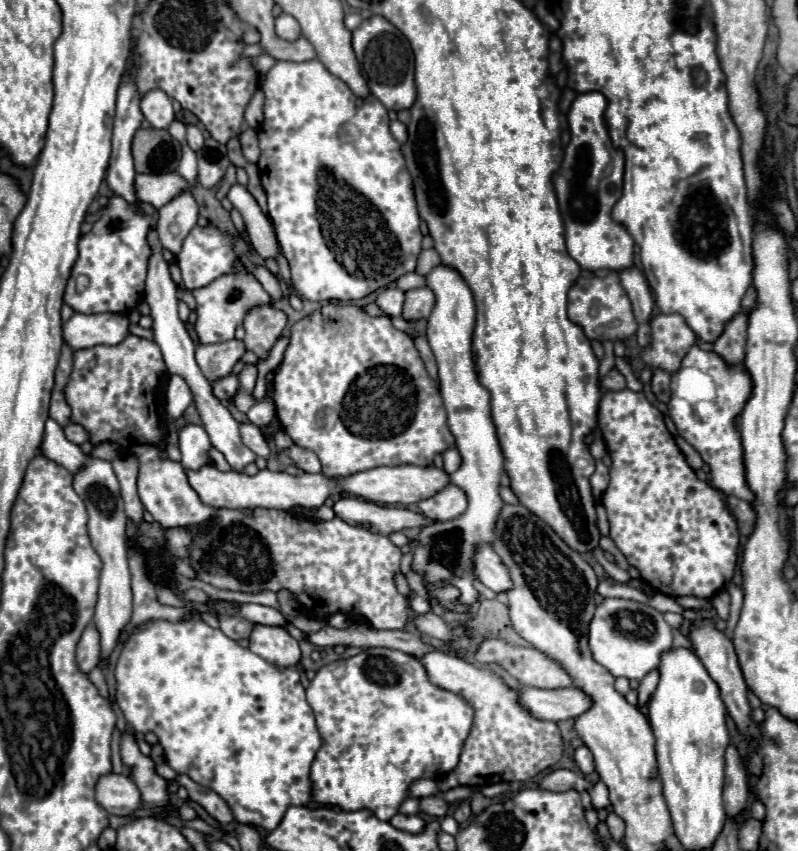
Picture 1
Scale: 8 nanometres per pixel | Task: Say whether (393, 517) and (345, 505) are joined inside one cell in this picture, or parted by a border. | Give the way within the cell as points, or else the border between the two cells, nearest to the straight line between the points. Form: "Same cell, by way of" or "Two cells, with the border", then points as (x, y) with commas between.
Same cell, by way of (369, 509)

